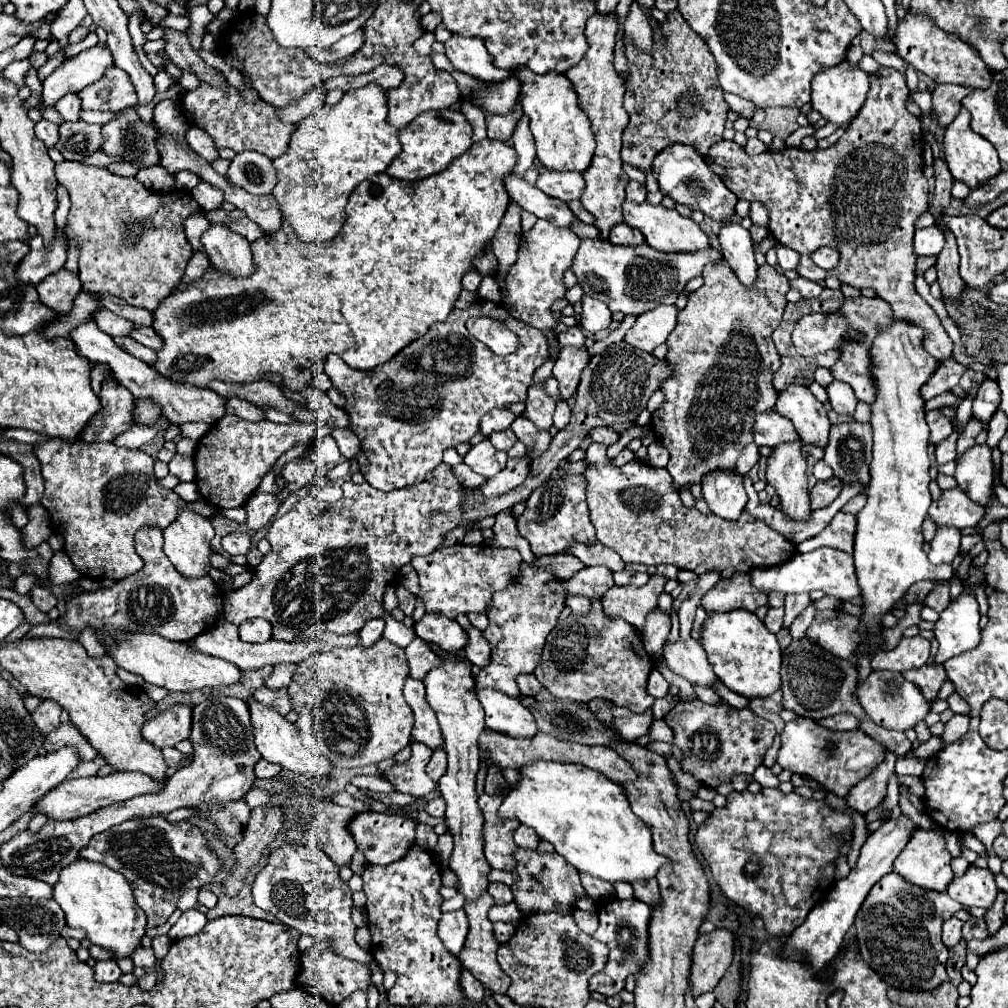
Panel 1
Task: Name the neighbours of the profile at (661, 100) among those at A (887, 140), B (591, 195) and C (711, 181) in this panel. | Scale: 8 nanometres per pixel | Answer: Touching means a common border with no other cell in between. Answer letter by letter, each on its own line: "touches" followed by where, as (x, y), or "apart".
A: touches (712, 146)
B: touches (628, 121)
C: touches (678, 143)

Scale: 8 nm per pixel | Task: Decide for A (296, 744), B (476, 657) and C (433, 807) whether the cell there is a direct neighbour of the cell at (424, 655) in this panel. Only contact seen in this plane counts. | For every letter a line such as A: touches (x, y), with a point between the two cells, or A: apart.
A: apart
B: apart
C: apart

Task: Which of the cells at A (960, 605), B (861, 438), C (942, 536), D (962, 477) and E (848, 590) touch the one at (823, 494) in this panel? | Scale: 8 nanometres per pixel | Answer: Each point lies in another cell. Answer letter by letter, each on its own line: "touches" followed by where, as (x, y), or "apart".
A: apart
B: touches (839, 479)
C: apart
D: apart
E: apart

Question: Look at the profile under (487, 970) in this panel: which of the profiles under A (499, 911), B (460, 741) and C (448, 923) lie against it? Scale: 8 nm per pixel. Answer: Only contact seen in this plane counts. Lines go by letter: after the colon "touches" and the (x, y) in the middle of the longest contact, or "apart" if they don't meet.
A: touches (487, 915)
B: touches (477, 898)
C: touches (467, 930)

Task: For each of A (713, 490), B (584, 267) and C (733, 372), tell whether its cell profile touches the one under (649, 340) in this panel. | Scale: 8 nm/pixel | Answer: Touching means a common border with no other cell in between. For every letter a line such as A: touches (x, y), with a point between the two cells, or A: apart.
A: apart
B: touches (655, 308)
C: touches (674, 327)

